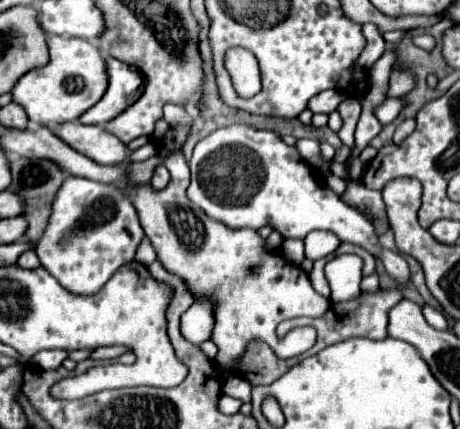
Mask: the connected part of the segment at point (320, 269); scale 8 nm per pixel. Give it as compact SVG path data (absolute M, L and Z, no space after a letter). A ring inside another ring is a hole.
M330 255L330 257L324 257L324 259L318 259L318 261L314 261L314 267L312 267L312 271L310 271L310 283L312 283L312 287L316 289L316 293L320 293L322 297L330 297L330 287L328 287L328 281L326 281L326 277L324 277L324 265L330 261L330 259L334 259L336 255Z

